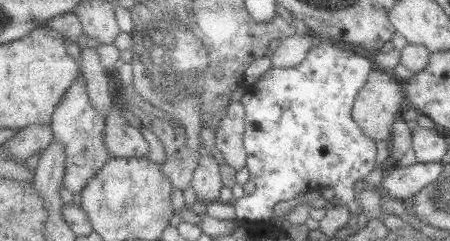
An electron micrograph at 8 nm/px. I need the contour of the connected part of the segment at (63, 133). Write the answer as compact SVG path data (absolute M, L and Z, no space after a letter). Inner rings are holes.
M79 77L71 88L68 88L68 92L55 109L51 125L54 135L66 148L67 171L64 176L64 186L71 193L81 195L97 171L100 171L109 159L114 158L104 141L106 116L101 114L90 99L85 78Z

